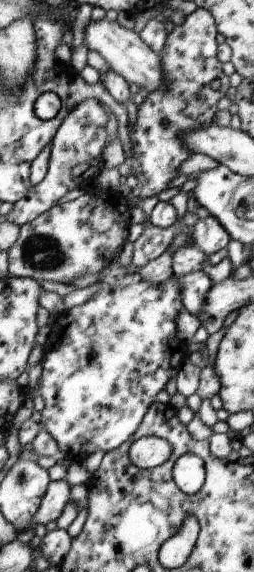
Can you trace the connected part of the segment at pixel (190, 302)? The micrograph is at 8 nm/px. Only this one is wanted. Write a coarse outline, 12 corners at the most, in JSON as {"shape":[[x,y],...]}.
{"shape":[[197,270],[178,276],[183,309],[197,317],[210,288]]}

